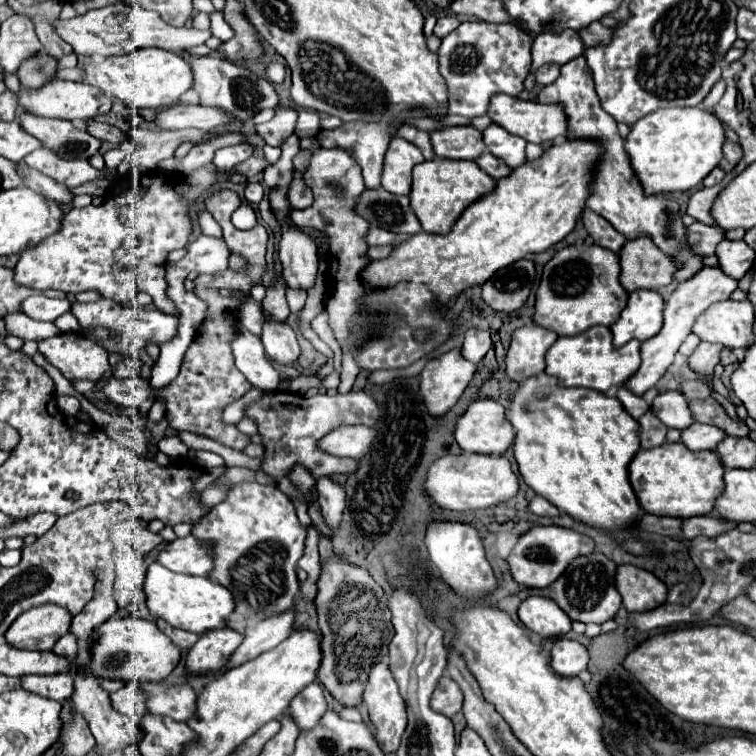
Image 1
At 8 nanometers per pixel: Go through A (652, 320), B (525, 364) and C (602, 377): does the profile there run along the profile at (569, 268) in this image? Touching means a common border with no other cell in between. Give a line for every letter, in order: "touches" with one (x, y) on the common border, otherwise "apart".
A: touches (620, 311)
B: touches (545, 328)
C: touches (584, 331)

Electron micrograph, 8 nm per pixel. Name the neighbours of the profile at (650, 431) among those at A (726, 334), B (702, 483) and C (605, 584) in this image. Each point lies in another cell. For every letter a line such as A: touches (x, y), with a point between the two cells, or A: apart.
A: apart
B: touches (653, 447)
C: apart

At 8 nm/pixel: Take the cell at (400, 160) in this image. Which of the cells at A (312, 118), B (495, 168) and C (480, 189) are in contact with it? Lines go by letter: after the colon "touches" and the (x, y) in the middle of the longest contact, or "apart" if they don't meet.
A: apart
B: apart
C: touches (411, 176)

